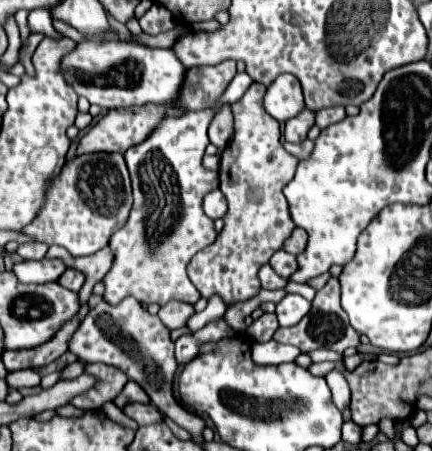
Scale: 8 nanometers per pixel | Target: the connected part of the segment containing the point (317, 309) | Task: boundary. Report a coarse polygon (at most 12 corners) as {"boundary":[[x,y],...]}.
{"boundary":[[330,278],[298,326],[274,340],[304,350],[342,354],[360,346]]}

